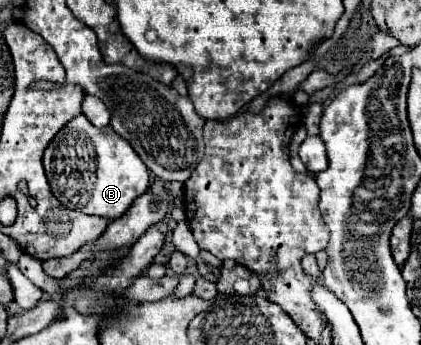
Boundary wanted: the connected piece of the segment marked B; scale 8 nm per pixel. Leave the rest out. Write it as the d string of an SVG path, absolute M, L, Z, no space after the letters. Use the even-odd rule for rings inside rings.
M84 114L70 120L50 140L50 144L44 152L44 170L46 170L46 178L50 182L54 196L64 206L68 206L72 210L80 210L84 214L102 216L106 220L116 220L116 218L124 216L128 212L128 208L132 206L132 202L136 198L140 198L150 186L150 172L148 172L148 168L144 168L144 162L140 160L140 156L136 156L136 152L132 152L132 146L126 140L120 140L120 136L116 136L116 132L112 132L110 126L104 130L94 128ZM78 198L88 198L88 202L78 208Z

